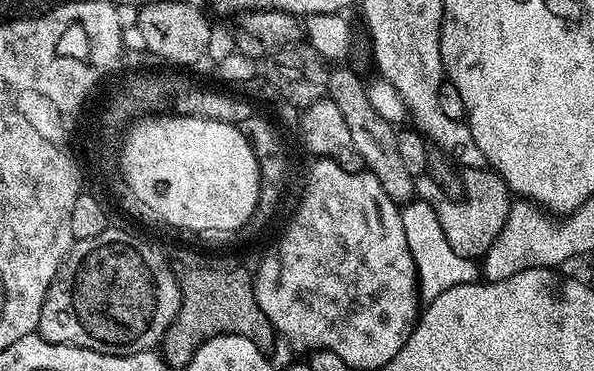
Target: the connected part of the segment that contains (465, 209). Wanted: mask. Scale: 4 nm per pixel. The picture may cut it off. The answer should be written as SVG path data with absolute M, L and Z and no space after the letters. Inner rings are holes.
M465 169L463 175L465 175L465 181L470 186L467 189L467 197L453 199L446 195L446 193L442 190L442 184L437 181L437 179L431 175L426 176L424 178L423 184L420 186L419 193L420 196L424 196L424 201L432 207L435 214L433 214L433 219L437 223L438 230L444 235L445 241L451 243L451 245L457 244L457 248L454 249L456 254L461 254L464 257L468 257L470 259L476 258L477 256L484 250L484 243L482 244L479 241L473 241L475 237L475 233L477 231L477 227L487 233L490 233L490 238L497 238L500 236L502 228L505 226L506 217L509 214L510 207L513 202L513 195L504 180L497 173L490 169Z

